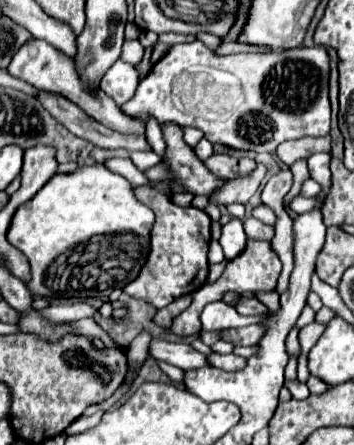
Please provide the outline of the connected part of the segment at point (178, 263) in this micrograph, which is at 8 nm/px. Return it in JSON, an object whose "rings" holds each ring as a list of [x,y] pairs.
{"rings":[[[135,186],[133,192],[139,202],[155,212],[155,226],[151,228],[151,250],[147,262],[139,272],[139,278],[123,290],[133,298],[147,300],[155,308],[165,308],[175,298],[191,294],[205,284],[209,274],[207,244],[211,240],[211,218],[199,208],[175,206],[169,196],[151,190],[149,186]]]}

